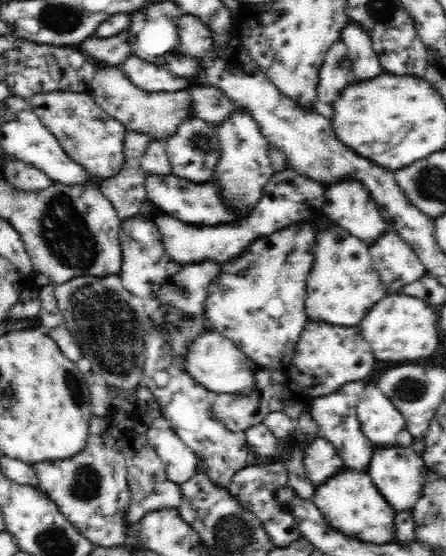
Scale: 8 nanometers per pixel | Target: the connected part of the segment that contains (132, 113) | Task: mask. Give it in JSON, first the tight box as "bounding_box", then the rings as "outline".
{"bounding_box":[89,65,195,141],"outline":[[[107,65],[98,69],[89,83],[89,93],[93,100],[119,122],[125,125],[127,131],[149,133],[155,140],[163,141],[175,134],[178,124],[183,119],[195,117],[190,112],[190,89],[175,92],[147,92],[135,86],[121,70],[120,66]]]}

